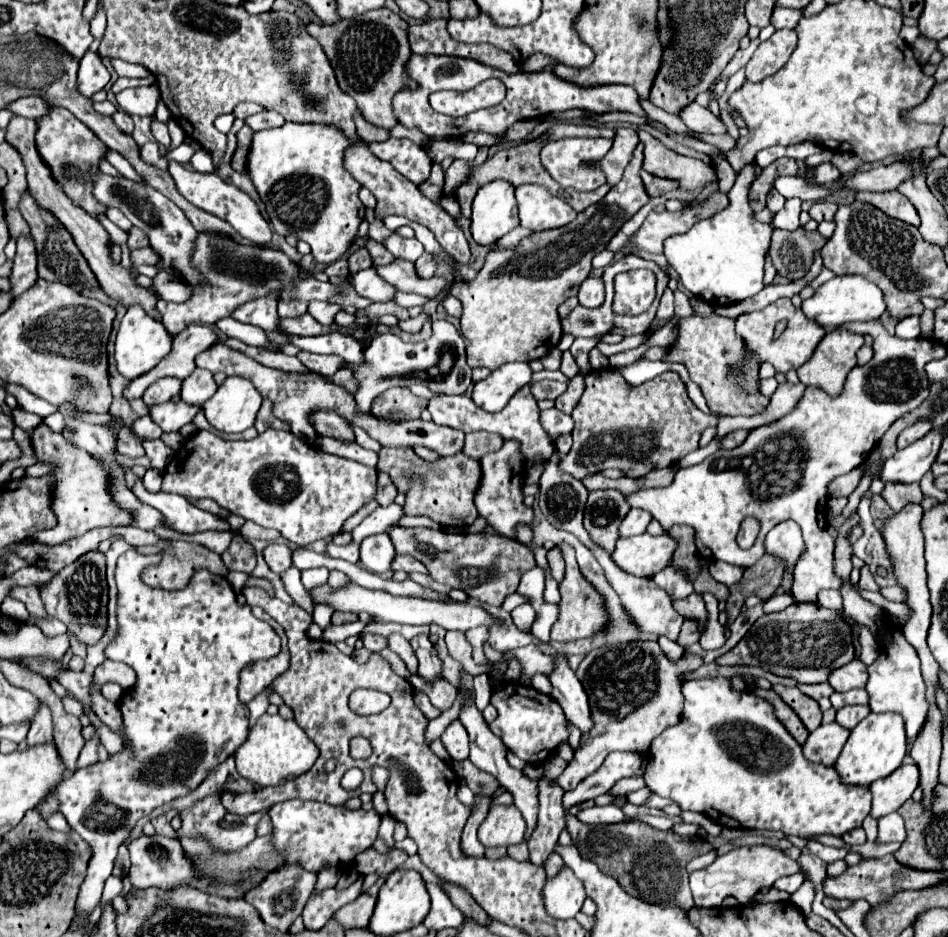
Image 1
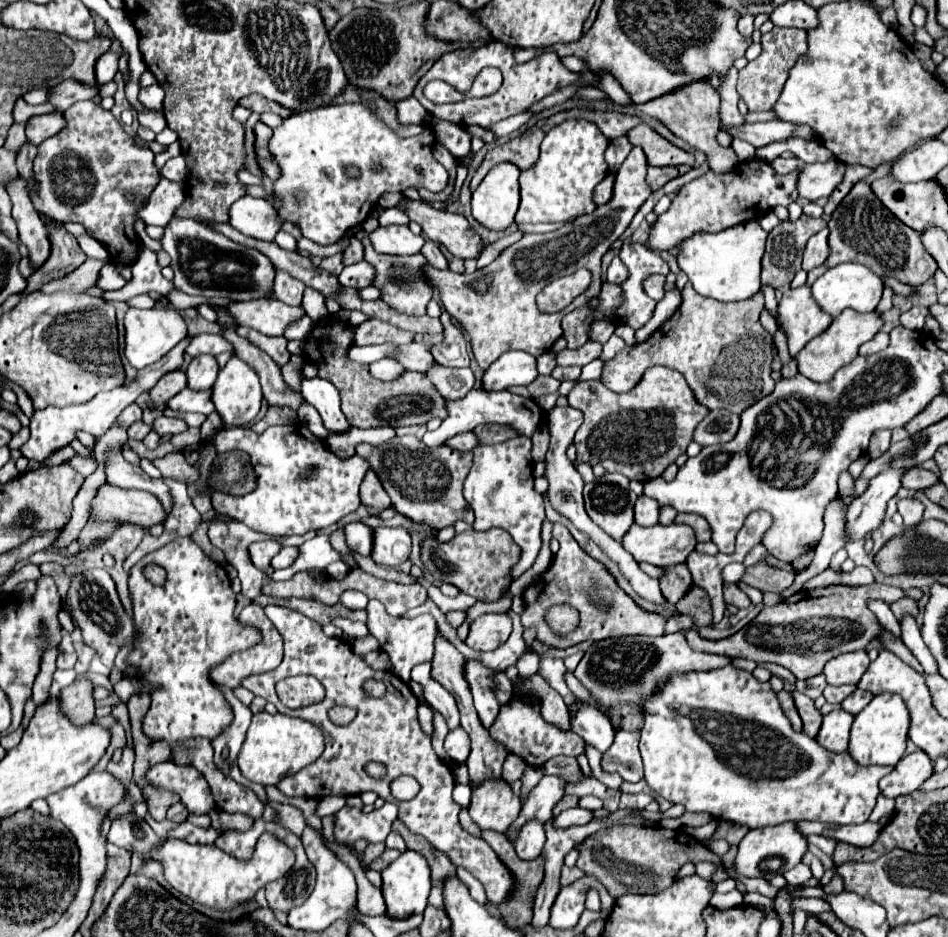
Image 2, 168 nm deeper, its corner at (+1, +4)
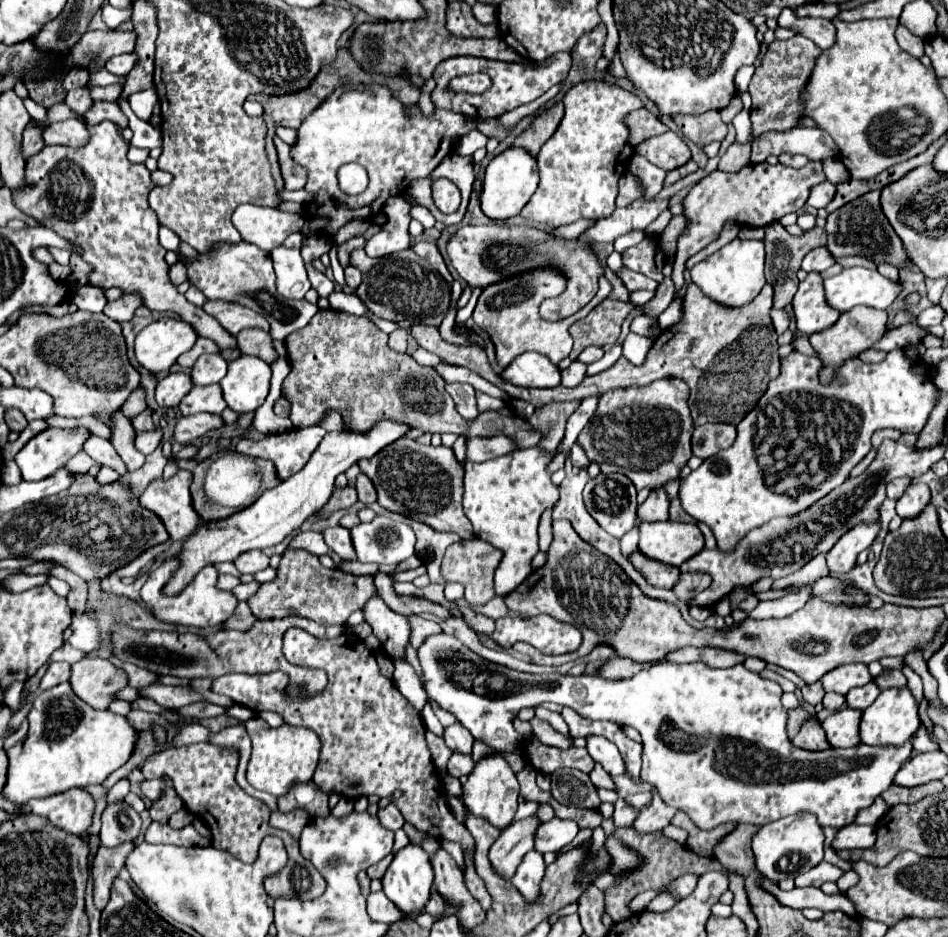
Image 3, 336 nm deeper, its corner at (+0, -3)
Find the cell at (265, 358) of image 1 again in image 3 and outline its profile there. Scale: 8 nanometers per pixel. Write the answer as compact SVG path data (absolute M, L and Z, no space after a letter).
M382 419L368 432L332 431L327 433L302 471L282 481L278 487L266 489L250 507L230 515L228 519L204 521L198 527L198 531L188 541L184 541L182 549L178 551L176 557L180 559L180 567L176 569L176 575L172 575L172 579L164 585L164 595L178 595L194 579L194 575L206 565L234 561L238 555L246 551L264 549L264 547L272 547L280 543L288 533L298 529L310 515L314 515L328 503L334 491L334 481L340 473L350 469L360 459L376 455L380 449L404 437L408 431L410 427L406 423L400 423L394 419Z

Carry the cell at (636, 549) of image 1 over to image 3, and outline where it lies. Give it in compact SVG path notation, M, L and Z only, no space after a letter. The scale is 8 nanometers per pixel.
M642 523L638 549L650 559L680 567L686 559L702 551L704 537L696 523Z

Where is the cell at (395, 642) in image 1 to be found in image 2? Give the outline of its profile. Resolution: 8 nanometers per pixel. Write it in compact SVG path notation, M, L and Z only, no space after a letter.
M369 600L367 626L369 626L369 632L379 640L381 650L385 650L389 654L393 672L405 682L409 682L409 672L415 664L421 664L421 662L427 662L433 658L433 652L435 652L433 636L437 632L437 626L435 626L433 616L429 616L429 614L417 616L417 618L393 618L387 614L385 606L379 600Z

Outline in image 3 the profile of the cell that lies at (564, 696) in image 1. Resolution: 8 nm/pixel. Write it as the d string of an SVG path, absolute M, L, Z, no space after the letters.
M588 737L588 747L586 749L588 749L590 757L594 761L598 761L612 777L626 773L624 759L622 759L620 751L606 737Z

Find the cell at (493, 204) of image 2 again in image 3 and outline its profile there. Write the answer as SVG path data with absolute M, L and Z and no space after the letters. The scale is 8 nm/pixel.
M508 147L500 155L496 155L488 167L486 167L486 179L484 179L484 191L482 191L482 211L490 219L508 219L522 211L522 207L530 201L530 195L536 191L536 185L540 181L536 157L530 155L524 149Z

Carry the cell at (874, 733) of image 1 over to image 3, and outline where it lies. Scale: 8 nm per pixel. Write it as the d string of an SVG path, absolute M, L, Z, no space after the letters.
M890 687L884 689L868 709L864 709L860 737L866 745L902 745L918 727L918 703L912 691L908 687Z

